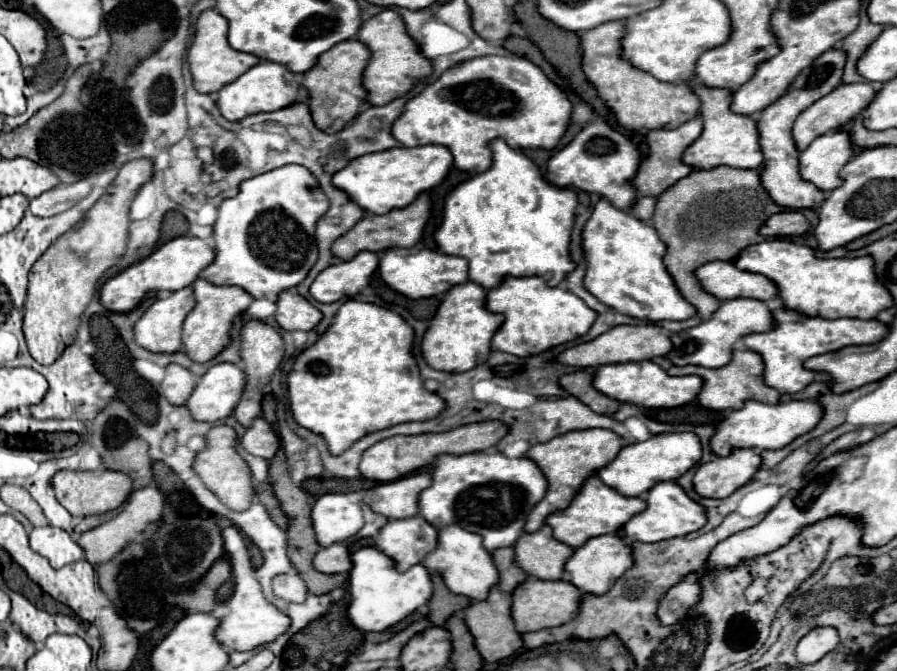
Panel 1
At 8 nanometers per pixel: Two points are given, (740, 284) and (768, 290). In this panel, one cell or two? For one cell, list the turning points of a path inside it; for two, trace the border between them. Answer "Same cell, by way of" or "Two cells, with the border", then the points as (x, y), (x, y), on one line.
Same cell, by way of (755, 285)

